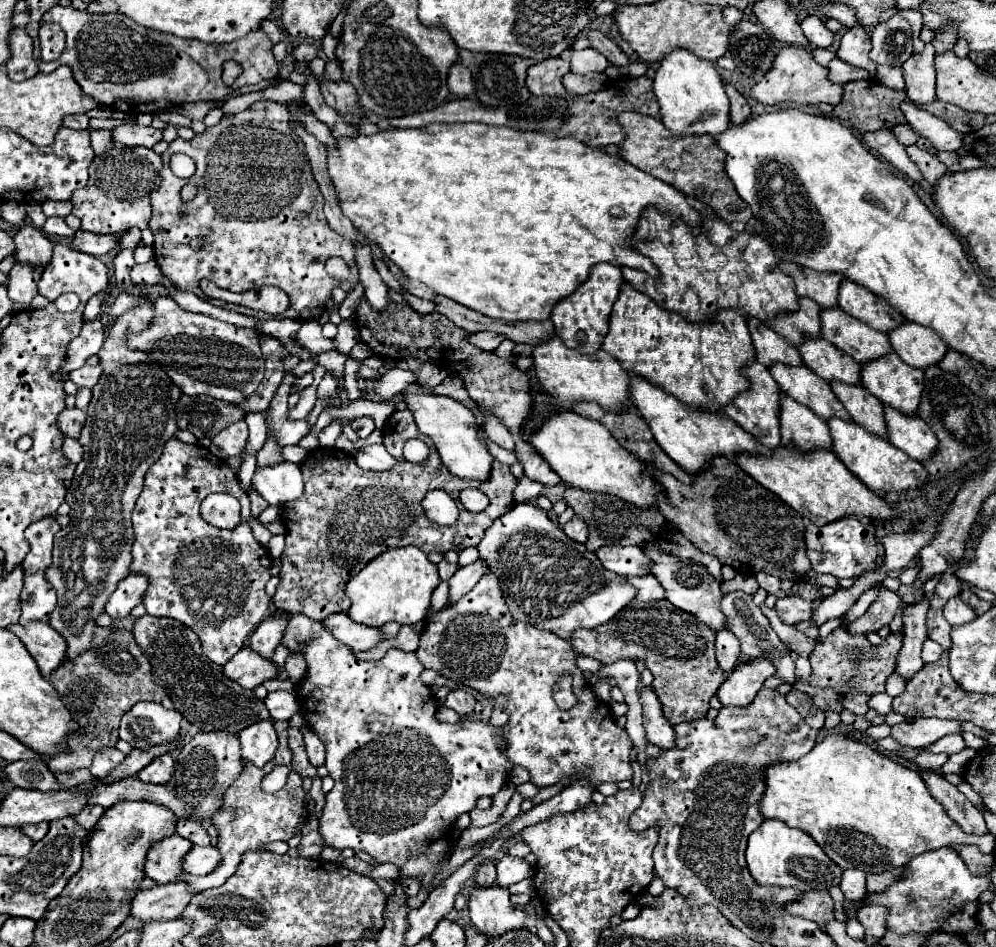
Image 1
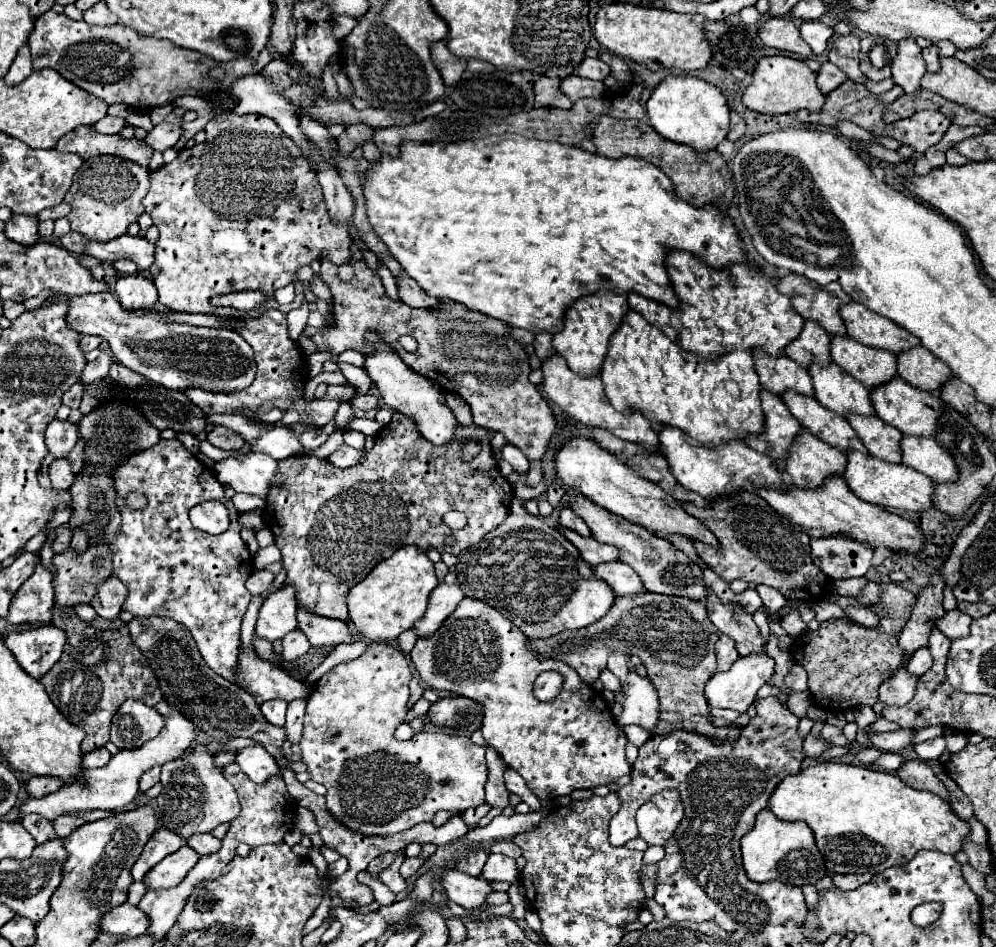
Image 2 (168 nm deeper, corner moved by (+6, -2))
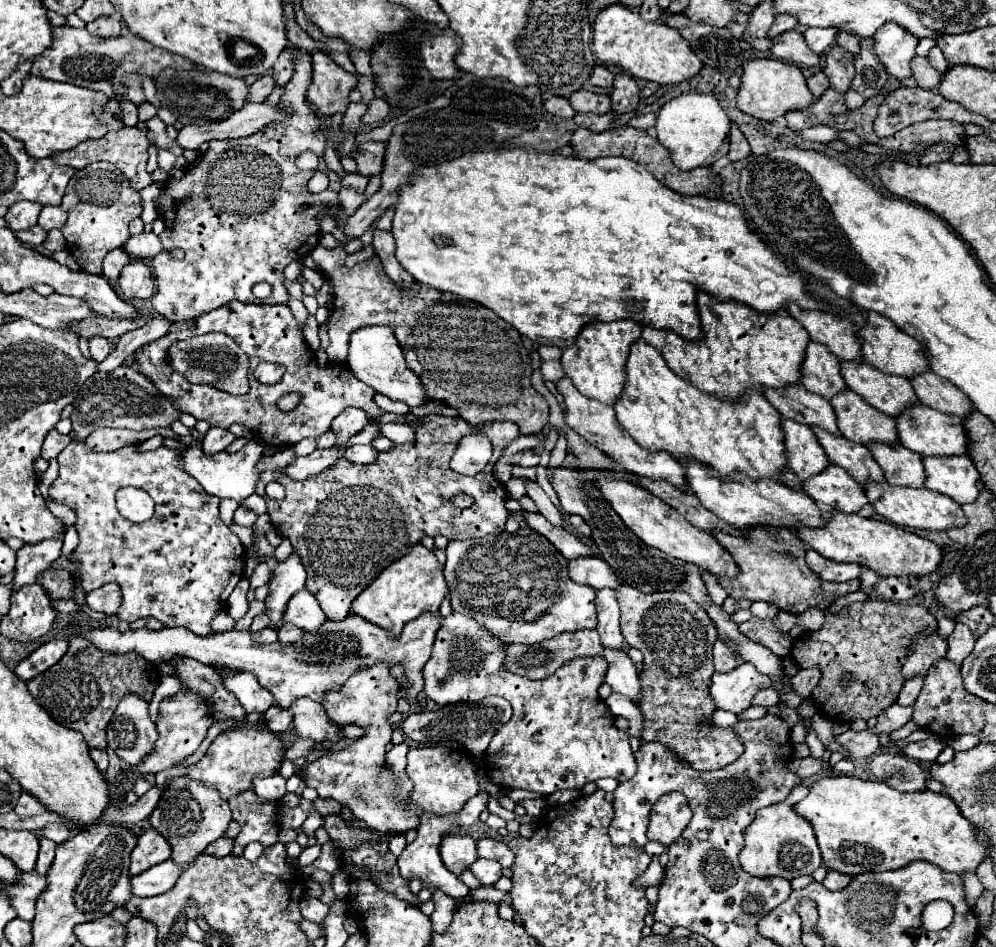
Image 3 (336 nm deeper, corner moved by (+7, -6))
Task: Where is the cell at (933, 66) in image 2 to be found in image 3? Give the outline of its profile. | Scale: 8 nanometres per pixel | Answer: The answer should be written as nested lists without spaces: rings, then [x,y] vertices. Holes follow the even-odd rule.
[[[916,55],[910,65],[912,65],[912,75],[918,81],[918,87],[922,87],[922,89],[934,89],[934,87],[938,87],[942,75],[932,67],[928,57]]]

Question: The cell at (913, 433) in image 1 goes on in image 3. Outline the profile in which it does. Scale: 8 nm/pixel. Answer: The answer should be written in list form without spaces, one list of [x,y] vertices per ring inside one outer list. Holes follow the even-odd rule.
[[[968,455],[922,457],[926,487],[952,497],[956,503],[972,503],[978,497],[978,471]]]

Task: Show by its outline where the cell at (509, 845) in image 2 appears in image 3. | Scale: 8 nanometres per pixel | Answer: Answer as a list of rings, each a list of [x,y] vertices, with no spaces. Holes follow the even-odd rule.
[[[492,837],[478,841],[478,857],[496,859],[502,867],[512,867],[514,863],[512,849],[502,839],[492,839]]]

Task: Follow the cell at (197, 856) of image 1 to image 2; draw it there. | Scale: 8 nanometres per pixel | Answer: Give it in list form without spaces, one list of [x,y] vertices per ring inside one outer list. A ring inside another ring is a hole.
[[[181,847],[173,855],[165,857],[163,861],[159,861],[145,875],[143,883],[147,885],[147,889],[169,889],[169,887],[175,887],[185,879],[189,869],[193,869],[197,859],[199,859],[197,851],[193,851],[191,847]]]

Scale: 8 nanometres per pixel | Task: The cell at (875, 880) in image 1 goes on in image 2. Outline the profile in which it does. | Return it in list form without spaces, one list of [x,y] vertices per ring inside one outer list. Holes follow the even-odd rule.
[[[863,873],[863,875],[833,875],[831,877],[835,887],[839,887],[839,889],[857,889],[863,883],[867,883],[867,879],[871,879],[869,873]]]

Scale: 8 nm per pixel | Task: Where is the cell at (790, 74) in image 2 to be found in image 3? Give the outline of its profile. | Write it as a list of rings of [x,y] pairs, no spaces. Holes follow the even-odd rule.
[[[752,59],[744,63],[742,83],[738,89],[738,109],[762,121],[774,121],[794,109],[806,109],[816,101],[806,85],[806,77],[796,65],[782,63],[778,59]]]

